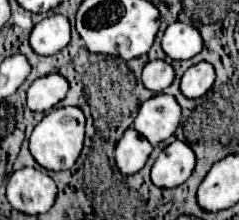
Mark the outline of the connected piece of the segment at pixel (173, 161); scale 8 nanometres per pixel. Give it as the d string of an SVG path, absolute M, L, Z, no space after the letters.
M170 143L152 165L152 183L162 189L174 189L182 185L194 171L194 151L182 143Z

